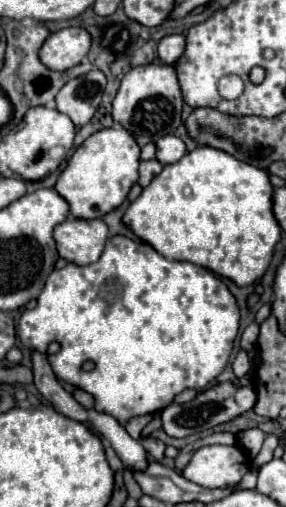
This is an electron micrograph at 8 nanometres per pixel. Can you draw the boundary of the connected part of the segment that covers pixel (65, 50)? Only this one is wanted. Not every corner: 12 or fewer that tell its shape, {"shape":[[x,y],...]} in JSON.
{"shape":[[84,28],[50,34],[40,60],[64,72],[82,62],[92,38]]}

